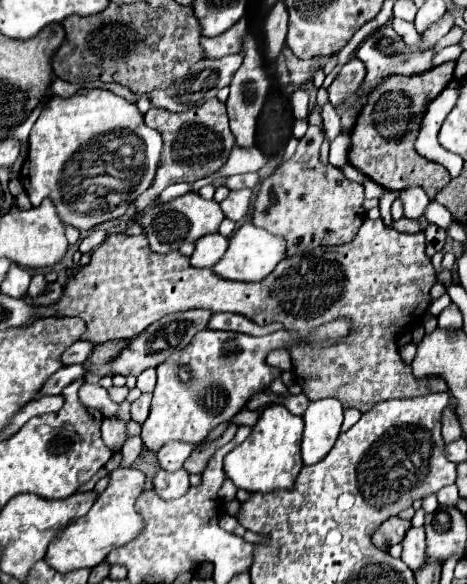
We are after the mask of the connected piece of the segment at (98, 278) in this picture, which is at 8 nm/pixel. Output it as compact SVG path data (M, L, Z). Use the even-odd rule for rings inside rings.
M366 218L360 226L356 238L346 246L336 246L332 252L328 248L316 248L314 252L286 256L264 280L256 284L236 284L228 280L220 280L212 276L212 270L198 270L188 264L188 258L180 252L156 254L148 248L148 240L144 234L126 236L126 234L110 234L98 250L92 252L92 260L88 266L82 266L62 288L62 296L52 306L40 306L36 310L38 318L48 316L80 316L86 322L86 332L80 340L88 340L94 346L104 344L106 340L132 340L144 328L166 314L204 308L210 312L232 312L242 314L256 324L282 322L288 332L296 332L302 338L316 330L322 322L332 322L338 318L346 318L352 322L352 330L344 342L328 342L328 344L304 344L292 346L292 372L296 384L302 386L302 392L310 402L322 398L336 398L344 408L358 408L360 412L368 412L382 400L390 398L414 398L432 392L448 392L448 386L442 378L416 378L412 368L402 362L396 334L402 326L416 326L424 312L430 308L430 288L436 282L436 270L430 258L424 252L426 238L424 234L402 234L394 228L386 228L382 220Z

